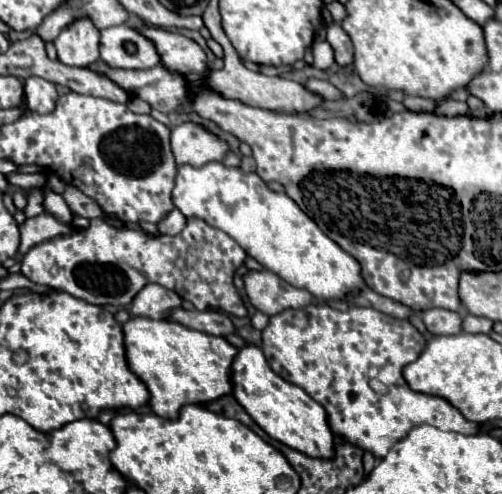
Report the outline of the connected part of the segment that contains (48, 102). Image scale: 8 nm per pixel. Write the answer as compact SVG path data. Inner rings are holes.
M29 77L25 81L25 95L27 95L27 109L37 111L37 113L51 113L57 103L57 89L53 83L39 79L39 77Z

